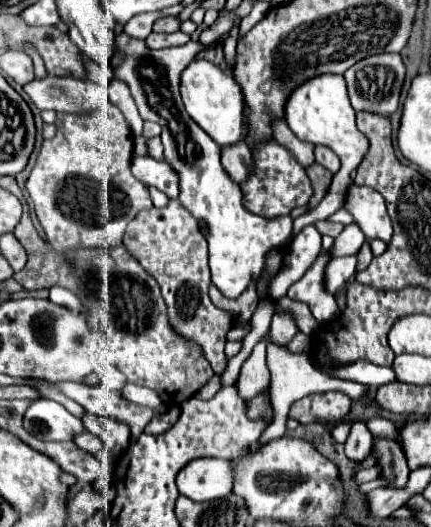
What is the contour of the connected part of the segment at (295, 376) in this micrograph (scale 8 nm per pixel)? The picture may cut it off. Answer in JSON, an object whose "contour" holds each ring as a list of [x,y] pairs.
{"contour":[[[267,343],[267,367],[271,371],[271,403],[273,403],[273,421],[271,425],[265,429],[265,433],[261,435],[259,443],[257,445],[265,445],[277,437],[283,437],[285,435],[285,423],[287,423],[287,413],[289,413],[289,407],[299,399],[299,397],[305,397],[305,395],[311,395],[311,393],[321,393],[321,391],[329,391],[329,389],[339,389],[343,391],[345,395],[349,395],[351,399],[360,397],[369,389],[365,385],[359,383],[351,383],[351,381],[339,381],[339,379],[331,379],[323,373],[319,373],[317,369],[311,367],[307,355],[293,355],[289,353],[287,349],[279,349],[275,347],[273,343]]]}

